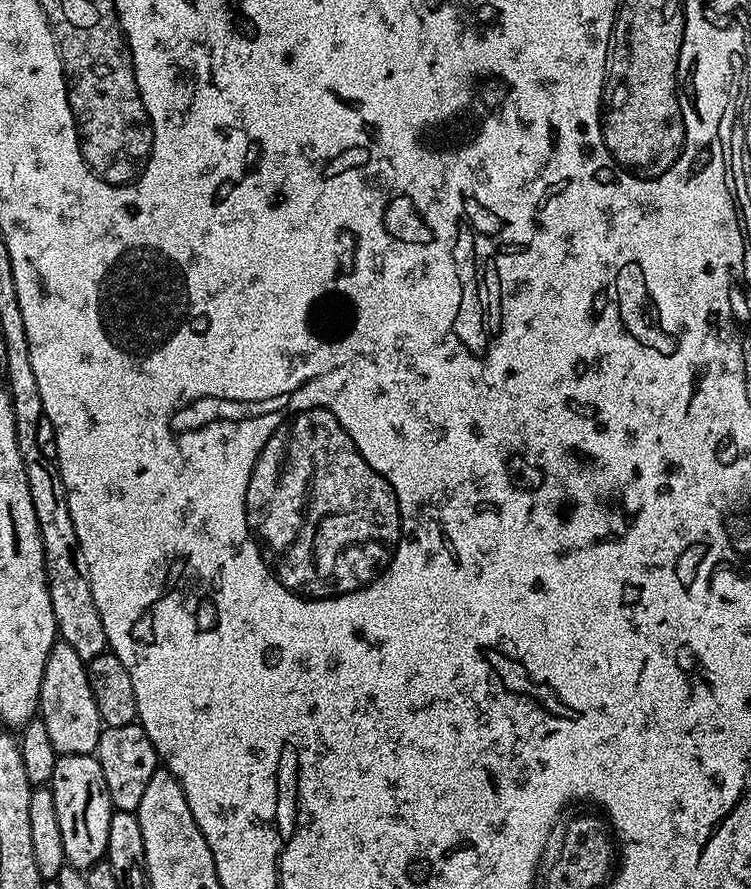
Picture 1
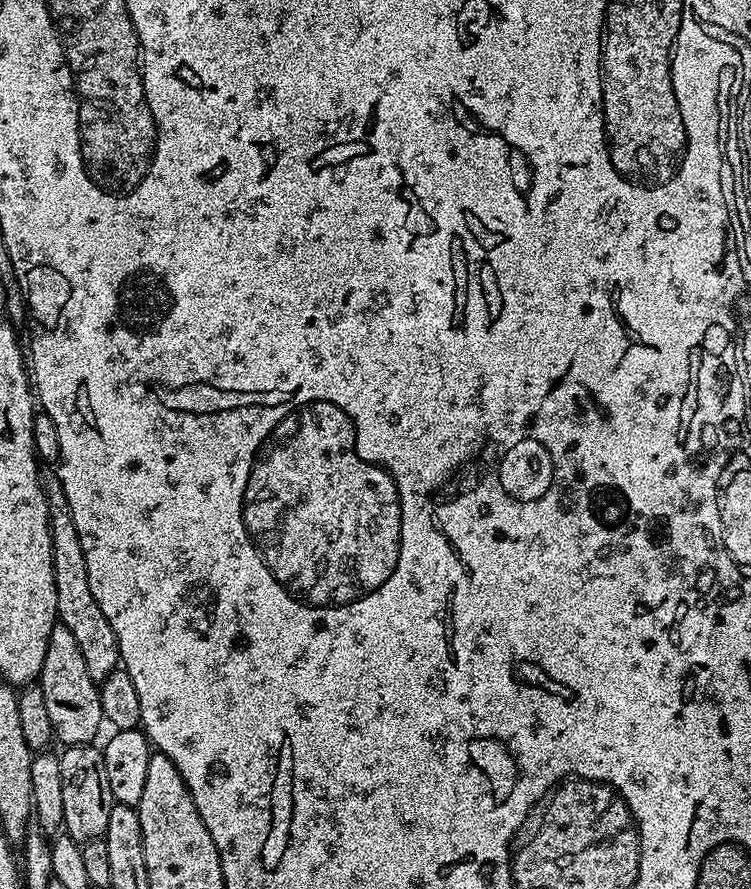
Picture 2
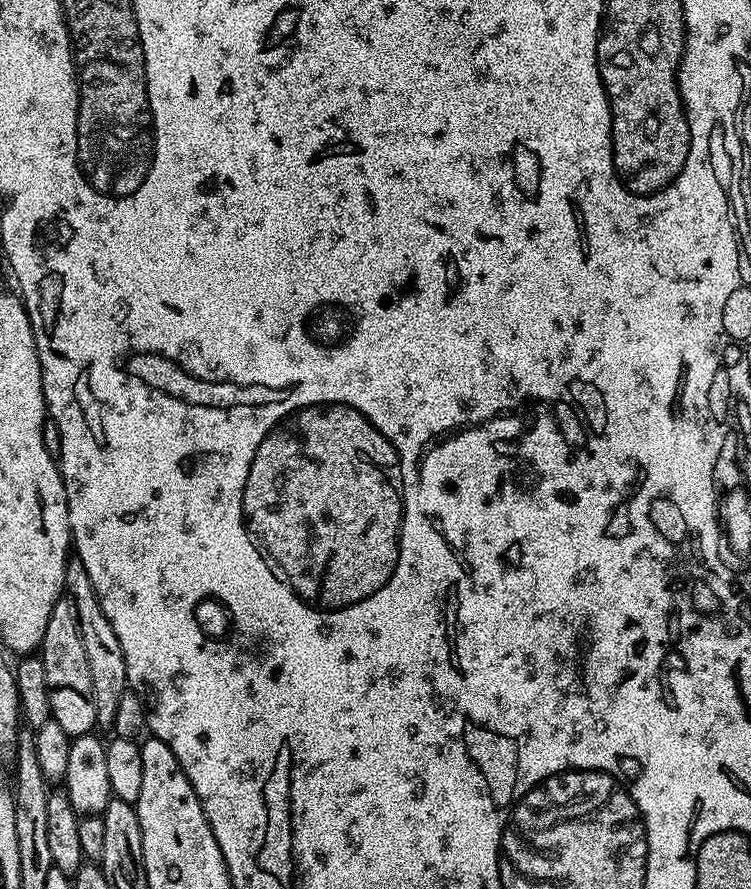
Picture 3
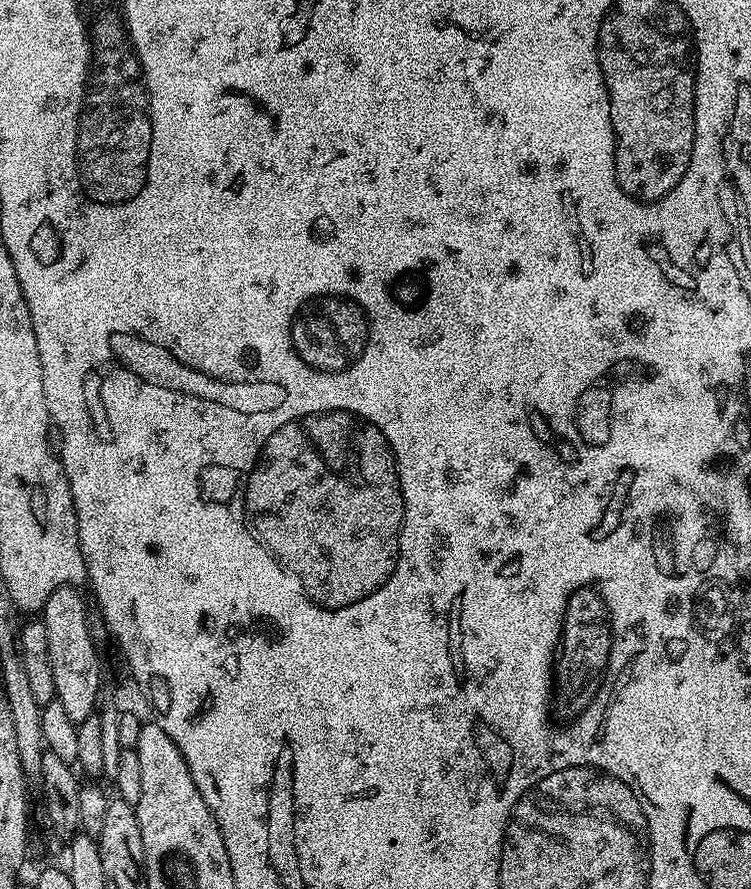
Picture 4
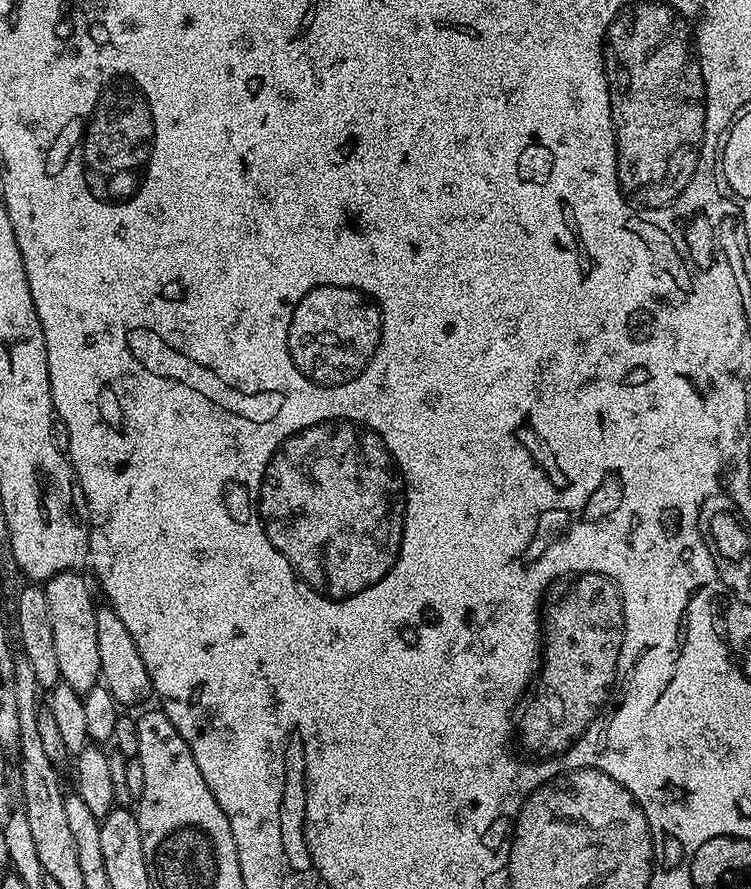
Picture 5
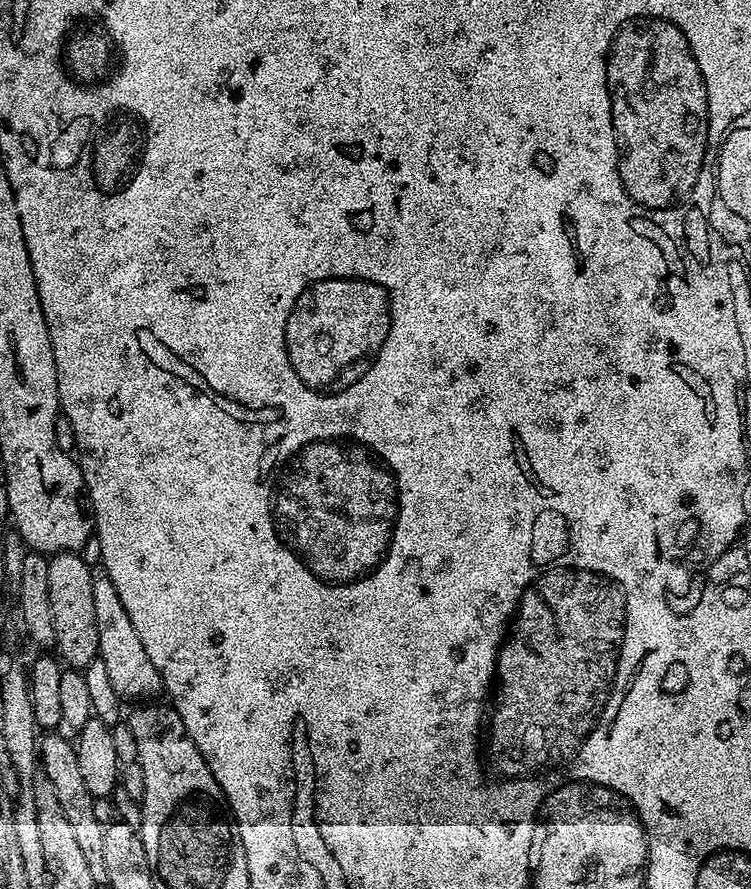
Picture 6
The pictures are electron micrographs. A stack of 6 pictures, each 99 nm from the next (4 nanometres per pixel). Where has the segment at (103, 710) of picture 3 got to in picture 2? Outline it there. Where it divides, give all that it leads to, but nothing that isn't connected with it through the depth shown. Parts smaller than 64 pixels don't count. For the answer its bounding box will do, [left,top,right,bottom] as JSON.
[40,467,121,681]

